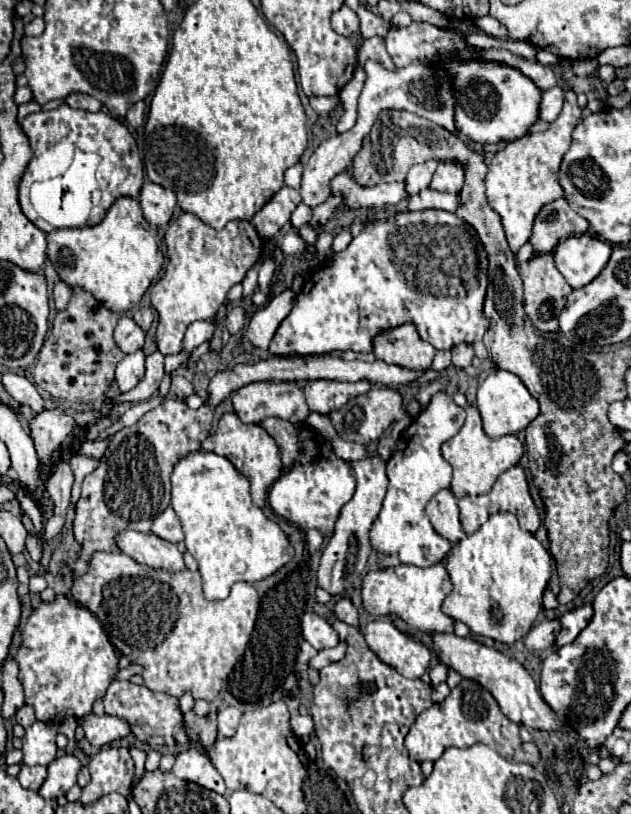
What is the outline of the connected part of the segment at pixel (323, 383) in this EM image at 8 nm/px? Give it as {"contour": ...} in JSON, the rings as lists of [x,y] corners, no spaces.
{"contour":[[[312,380],[304,387],[306,402],[312,412],[329,414],[344,406],[350,398],[366,394],[372,388],[368,380],[338,382],[338,380]]]}

